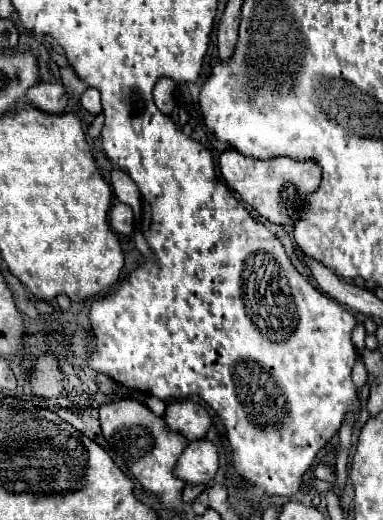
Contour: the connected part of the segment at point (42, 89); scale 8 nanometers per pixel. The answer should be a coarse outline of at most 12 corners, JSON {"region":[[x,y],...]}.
{"region":[[38,82],[28,102],[48,114],[66,108],[60,82]]}

